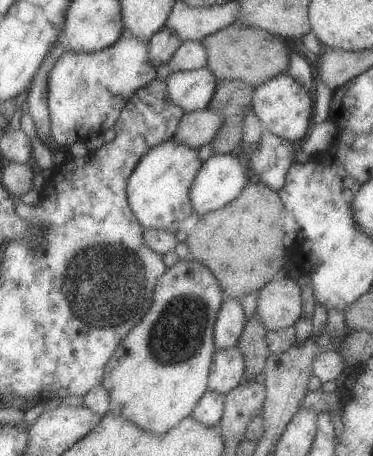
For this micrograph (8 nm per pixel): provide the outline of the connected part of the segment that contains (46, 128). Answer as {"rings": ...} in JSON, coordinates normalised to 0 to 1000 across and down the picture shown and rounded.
{"rings":[[[153,83],[153,92],[142,96],[142,105],[137,105],[137,112],[126,118],[121,136],[110,140],[110,149],[105,149],[105,156],[88,175],[88,186],[75,200],[72,239],[91,263],[102,303],[107,303],[115,314],[139,314],[131,175],[137,171],[137,158],[147,154],[150,140],[164,132],[169,118],[174,118],[174,110],[158,96]]]}

